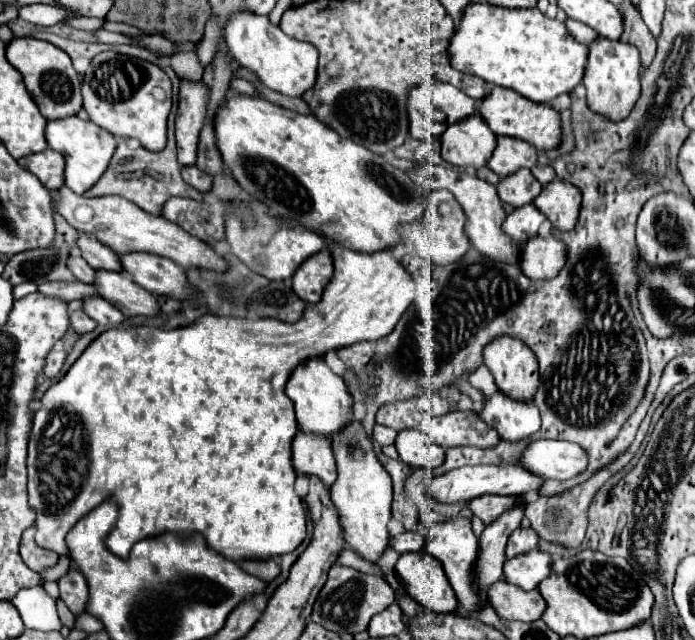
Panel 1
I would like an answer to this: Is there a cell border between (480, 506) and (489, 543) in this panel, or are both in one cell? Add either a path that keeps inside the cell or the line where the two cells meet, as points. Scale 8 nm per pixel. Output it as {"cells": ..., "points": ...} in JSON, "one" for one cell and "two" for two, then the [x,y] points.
{"cells":"two","points":[[485,526],[493,523],[504,511],[515,506],[518,502],[518,497]]}

